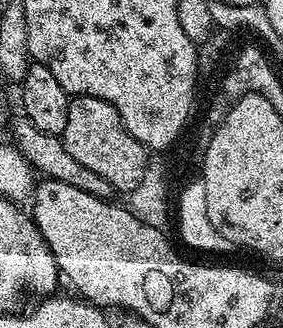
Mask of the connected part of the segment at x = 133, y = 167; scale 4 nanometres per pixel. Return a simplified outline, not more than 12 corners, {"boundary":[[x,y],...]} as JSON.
{"boundary":[[76,96],[65,150],[130,194],[149,159],[101,98]]}

